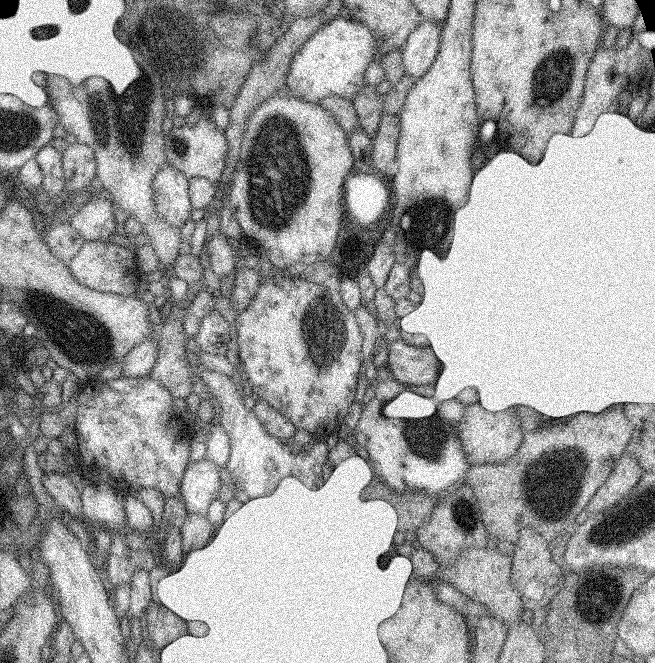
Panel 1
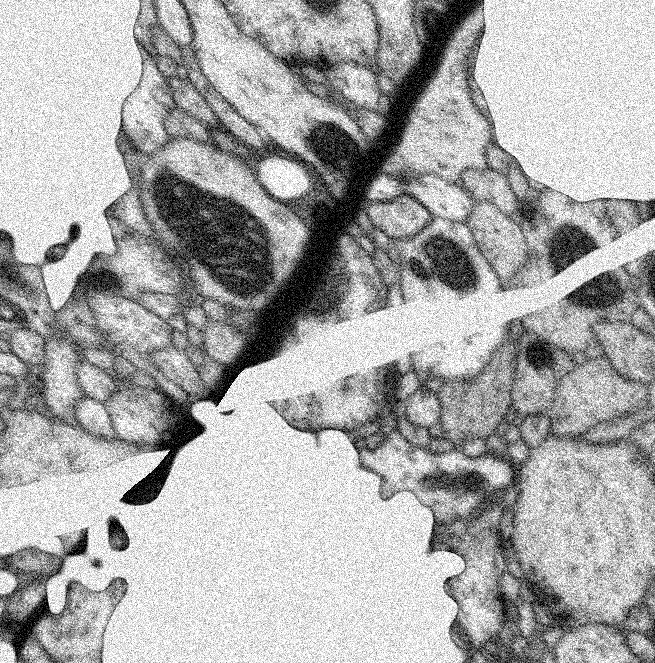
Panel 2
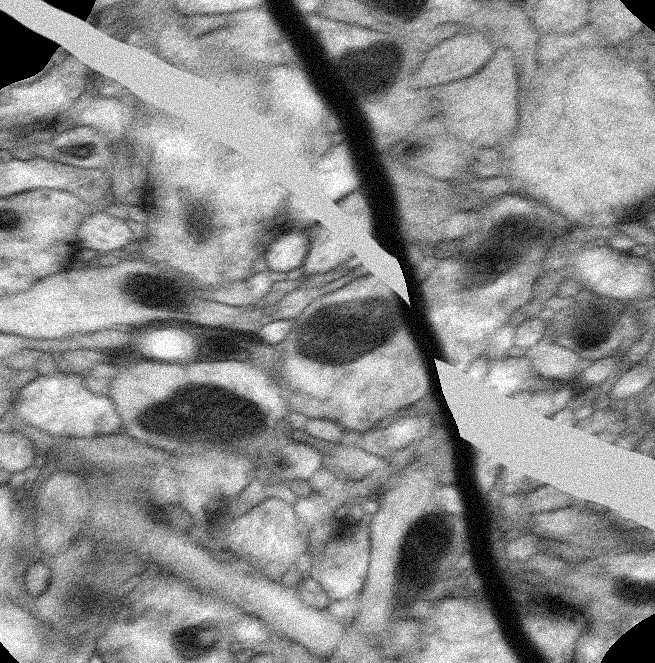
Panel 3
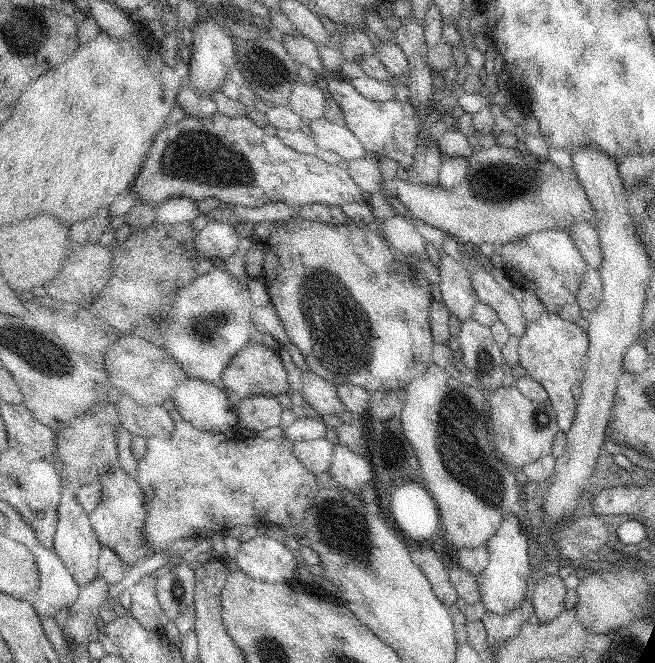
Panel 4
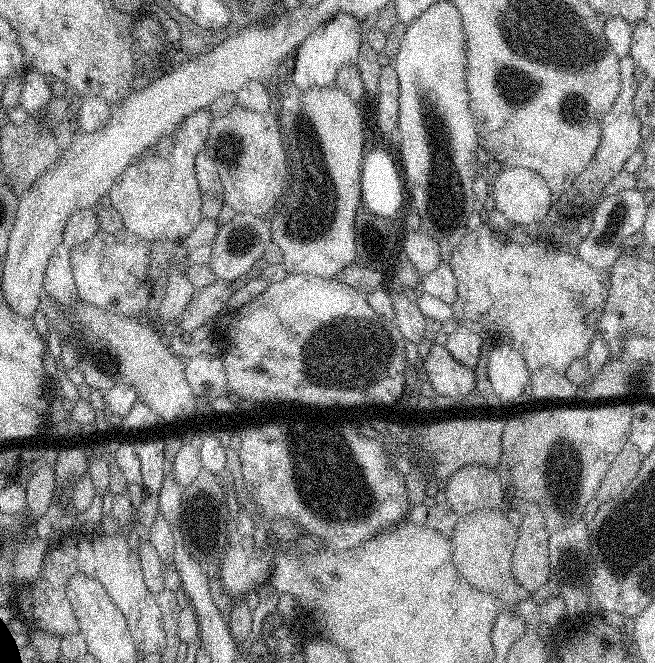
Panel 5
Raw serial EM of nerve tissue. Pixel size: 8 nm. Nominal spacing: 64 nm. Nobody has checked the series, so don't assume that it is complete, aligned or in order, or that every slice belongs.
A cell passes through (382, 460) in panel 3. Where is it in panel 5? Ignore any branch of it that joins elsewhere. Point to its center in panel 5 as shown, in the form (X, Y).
(209, 300)

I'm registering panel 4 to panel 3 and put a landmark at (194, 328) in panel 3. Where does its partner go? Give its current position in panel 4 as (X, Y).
(377, 476)

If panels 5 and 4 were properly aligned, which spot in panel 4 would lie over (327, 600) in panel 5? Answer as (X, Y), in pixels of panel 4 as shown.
(149, 80)

